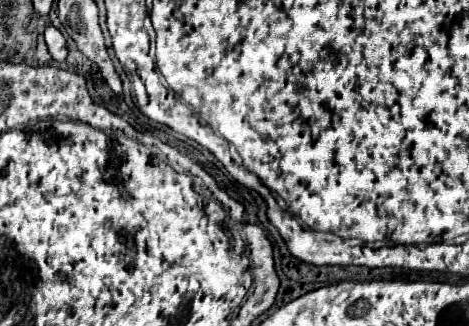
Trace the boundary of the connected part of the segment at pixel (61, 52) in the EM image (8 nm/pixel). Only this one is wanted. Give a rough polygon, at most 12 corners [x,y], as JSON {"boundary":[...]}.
{"boundary":[[49,25],[45,45],[55,61],[65,61],[67,47],[63,35]]}

